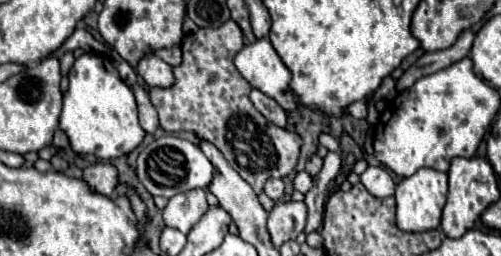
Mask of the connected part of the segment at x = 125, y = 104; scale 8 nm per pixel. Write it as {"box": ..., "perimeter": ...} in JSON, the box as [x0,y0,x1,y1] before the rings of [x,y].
{"box":[60,53,146,159],"perimeter":[[[96,53],[80,55],[74,61],[68,79],[70,79],[70,87],[68,87],[66,95],[64,95],[64,107],[62,107],[62,115],[60,115],[60,129],[68,135],[70,147],[76,153],[92,153],[98,159],[114,159],[114,157],[128,155],[130,151],[134,151],[142,143],[146,133],[144,133],[144,129],[138,123],[138,111],[136,111],[134,93],[120,79],[116,67],[109,58],[96,55]]]}

